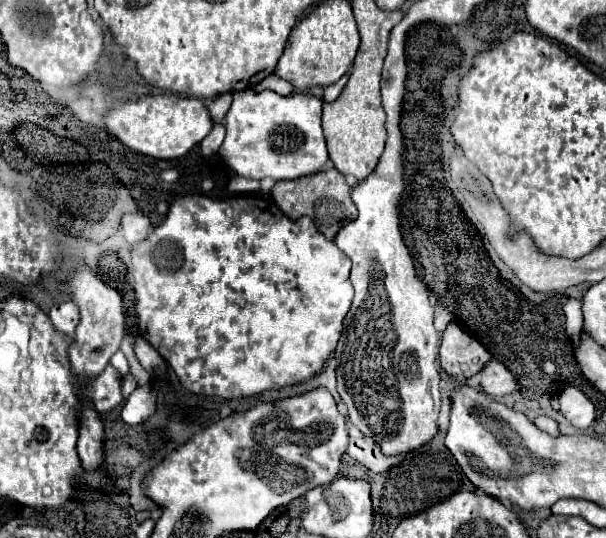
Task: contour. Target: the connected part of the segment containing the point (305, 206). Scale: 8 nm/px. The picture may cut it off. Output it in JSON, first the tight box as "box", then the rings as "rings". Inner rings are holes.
{"box":[271,169,357,241],"rings":[[[337,169],[319,171],[319,173],[313,173],[313,175],[291,179],[291,181],[277,181],[271,195],[273,195],[273,201],[277,203],[277,207],[289,219],[299,219],[301,215],[311,217],[315,221],[315,225],[319,227],[319,231],[329,241],[337,235],[341,225],[345,225],[345,223],[349,223],[357,217],[357,209],[351,201],[351,189],[345,183],[345,177]]]}

